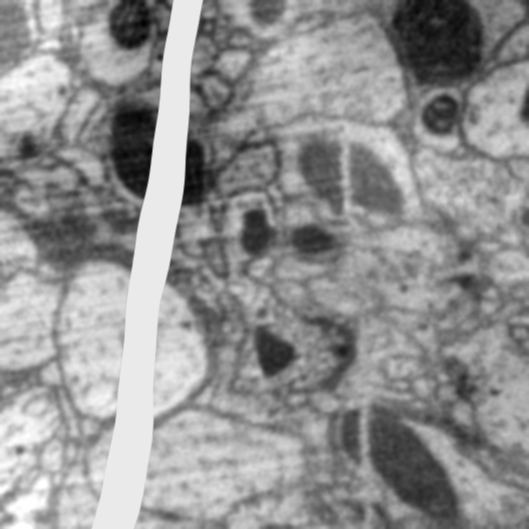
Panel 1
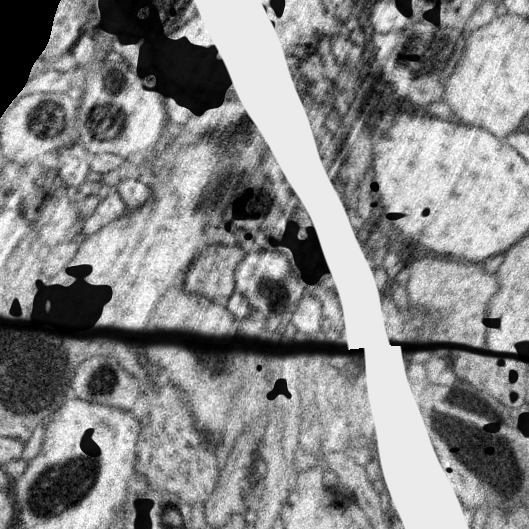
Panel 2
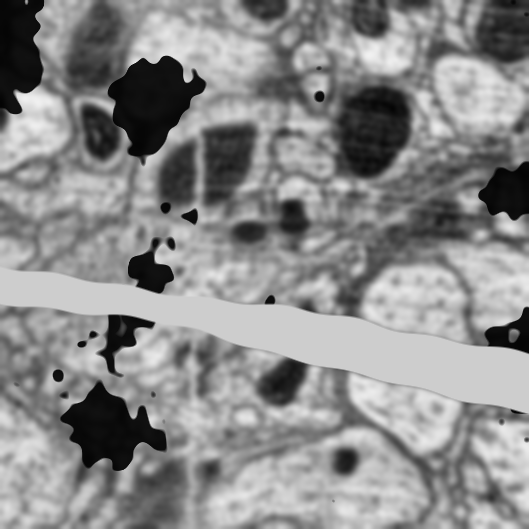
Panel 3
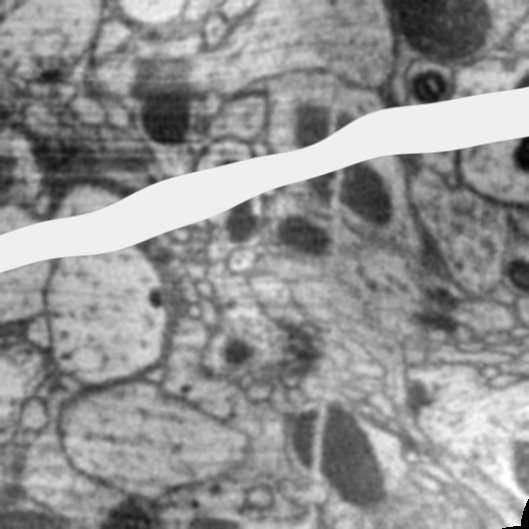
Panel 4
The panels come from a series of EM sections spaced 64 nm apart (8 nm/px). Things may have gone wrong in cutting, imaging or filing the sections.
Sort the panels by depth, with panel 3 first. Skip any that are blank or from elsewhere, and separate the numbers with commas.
3, 1, 4, 2

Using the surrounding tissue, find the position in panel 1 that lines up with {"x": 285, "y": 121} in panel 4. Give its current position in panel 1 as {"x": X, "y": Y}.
{"x": 298, "y": 165}

